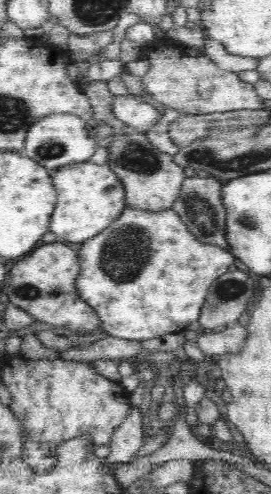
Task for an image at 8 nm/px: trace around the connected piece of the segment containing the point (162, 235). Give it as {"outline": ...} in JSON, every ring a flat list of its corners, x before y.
{"outline":[[128,204,122,209,118,216,110,223,109,227,105,227,99,235,91,237,83,241,78,250,78,275,74,280,74,287,77,289,78,297,85,301,87,306,93,307,94,312,102,323,102,328,112,337,123,340,143,341,147,339,159,338,168,334,179,334,187,325,198,321,203,304,207,299,207,293,213,282,221,277,224,273,232,269,235,256,229,251,225,251,223,247,217,247,216,244,207,244,201,241,197,236,193,235,189,228,181,221,178,213,172,208,163,208,162,210,145,210,145,208,129,207]]}

